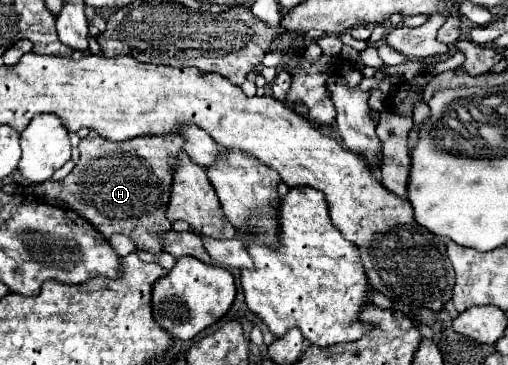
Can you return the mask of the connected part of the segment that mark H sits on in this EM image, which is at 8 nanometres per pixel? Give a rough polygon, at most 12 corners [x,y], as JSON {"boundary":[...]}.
{"boundary":[[96,131],[64,181],[28,185],[160,253],[180,133]]}

